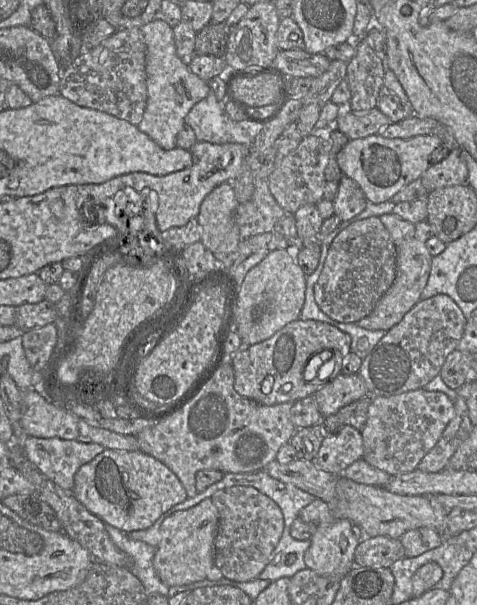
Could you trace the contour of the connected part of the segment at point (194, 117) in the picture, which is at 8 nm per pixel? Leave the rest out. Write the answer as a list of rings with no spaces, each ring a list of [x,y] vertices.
[[[211,90],[206,98],[195,104],[185,117],[185,124],[195,132],[197,141],[211,144],[239,143],[251,146],[263,125],[255,122],[233,121]]]

